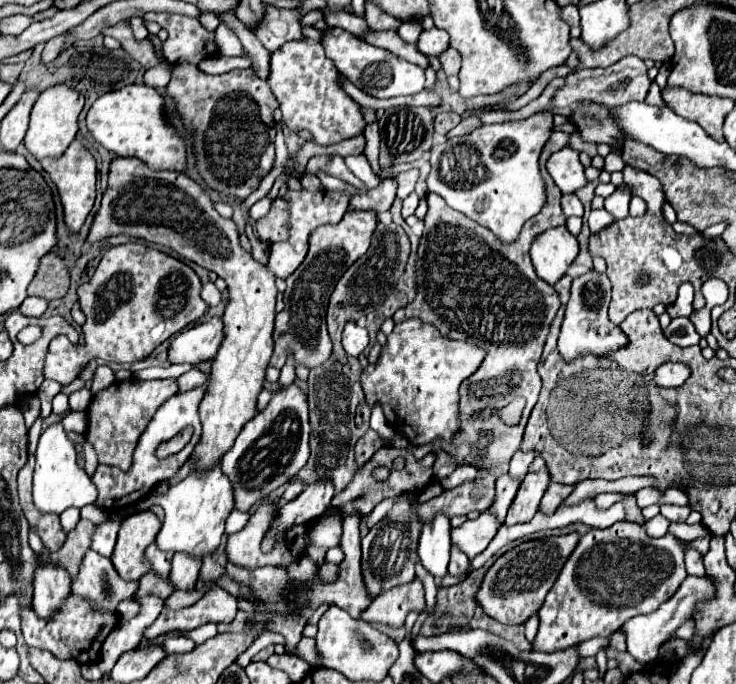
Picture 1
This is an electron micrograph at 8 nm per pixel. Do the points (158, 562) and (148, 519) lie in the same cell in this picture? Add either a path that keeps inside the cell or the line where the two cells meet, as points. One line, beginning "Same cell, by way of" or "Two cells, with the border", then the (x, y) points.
Two cells, with the border (150, 572), (149, 564), (146, 564), (146, 561), (144, 560), (144, 552), (145, 549), (149, 545), (151, 545), (151, 543), (154, 543)

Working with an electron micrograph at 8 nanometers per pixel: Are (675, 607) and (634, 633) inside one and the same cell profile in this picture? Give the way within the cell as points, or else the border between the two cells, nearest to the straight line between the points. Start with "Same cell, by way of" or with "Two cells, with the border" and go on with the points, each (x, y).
Same cell, by way of (655, 622)

